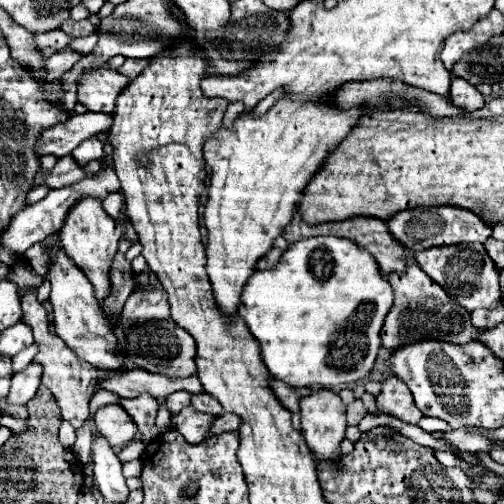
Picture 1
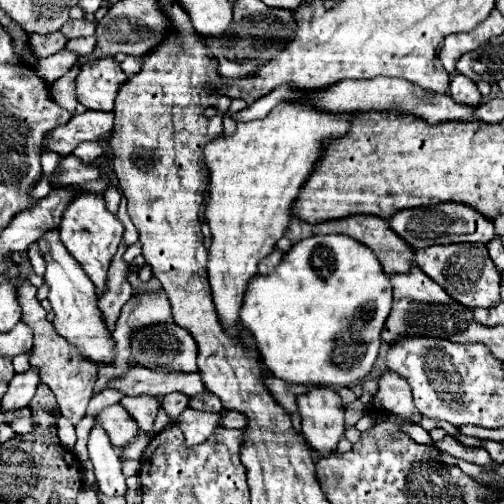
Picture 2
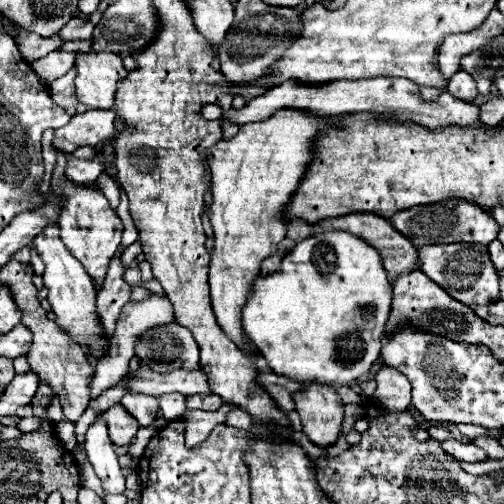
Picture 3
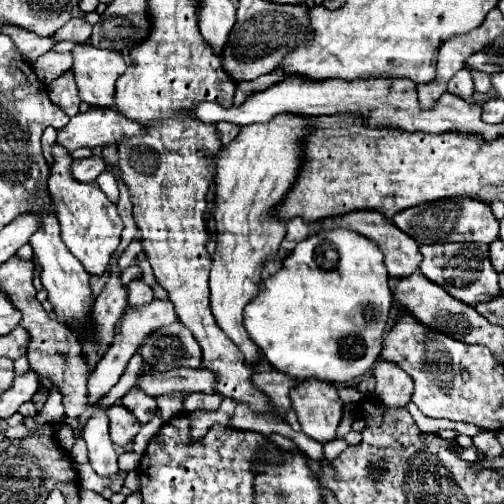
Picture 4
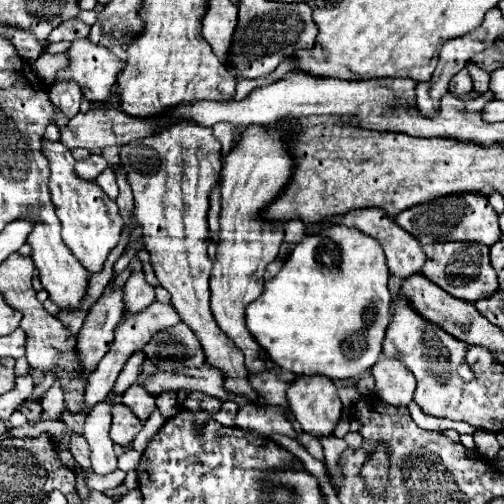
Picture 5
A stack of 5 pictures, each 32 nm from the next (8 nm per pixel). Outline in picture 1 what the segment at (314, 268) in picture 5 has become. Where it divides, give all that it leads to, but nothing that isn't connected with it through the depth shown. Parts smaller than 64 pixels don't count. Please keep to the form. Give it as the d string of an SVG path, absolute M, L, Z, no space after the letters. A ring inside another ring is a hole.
M314 236L314 238L306 238L306 240L290 244L288 250L282 254L278 266L274 266L272 270L254 272L254 276L250 276L250 280L244 286L238 312L240 312L240 318L246 322L248 330L252 332L252 336L258 340L262 360L264 360L268 372L272 374L272 378L278 378L290 386L306 386L306 388L316 390L316 388L346 386L346 384L366 378L370 374L374 360L378 356L378 350L380 350L380 328L384 326L384 318L390 312L390 308L392 308L392 286L380 274L380 266L376 266L376 260L370 256L370 252L362 252L362 248L356 248L356 244L352 244L350 240L338 238L338 236Z

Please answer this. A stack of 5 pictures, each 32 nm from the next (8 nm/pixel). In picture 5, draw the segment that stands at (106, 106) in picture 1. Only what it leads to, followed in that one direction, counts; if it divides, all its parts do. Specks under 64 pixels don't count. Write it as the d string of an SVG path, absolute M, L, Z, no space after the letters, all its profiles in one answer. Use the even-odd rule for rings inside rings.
M88 38L74 40L72 46L64 54L68 56L68 66L64 66L56 74L56 80L74 80L82 88L82 92L88 100L96 100L96 102L108 100L112 86L116 84L116 76L124 68L124 60L120 60L108 48L100 48L98 44L92 44Z

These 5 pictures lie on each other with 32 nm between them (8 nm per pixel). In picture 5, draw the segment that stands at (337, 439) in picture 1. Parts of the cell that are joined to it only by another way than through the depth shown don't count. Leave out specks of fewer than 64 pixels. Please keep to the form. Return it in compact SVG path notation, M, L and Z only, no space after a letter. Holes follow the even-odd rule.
M300 376L288 388L288 404L302 430L312 436L332 434L342 414L336 384L328 376Z

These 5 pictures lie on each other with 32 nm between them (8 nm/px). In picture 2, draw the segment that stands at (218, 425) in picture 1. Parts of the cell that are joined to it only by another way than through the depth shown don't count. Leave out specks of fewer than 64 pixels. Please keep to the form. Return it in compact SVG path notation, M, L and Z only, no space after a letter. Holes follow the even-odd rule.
M228 410L226 416L222 418L220 426L226 426L226 428L246 428L246 426L248 426L248 418L246 418L242 412L232 412L232 410Z

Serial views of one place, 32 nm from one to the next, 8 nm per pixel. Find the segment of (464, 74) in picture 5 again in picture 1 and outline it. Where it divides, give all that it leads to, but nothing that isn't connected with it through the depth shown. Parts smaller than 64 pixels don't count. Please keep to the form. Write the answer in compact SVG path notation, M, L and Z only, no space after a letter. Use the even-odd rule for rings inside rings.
M456 76L452 78L452 86L450 86L450 100L452 104L458 104L460 108L474 112L478 108L484 106L484 96L476 90L474 84L468 84L468 80L458 80Z

